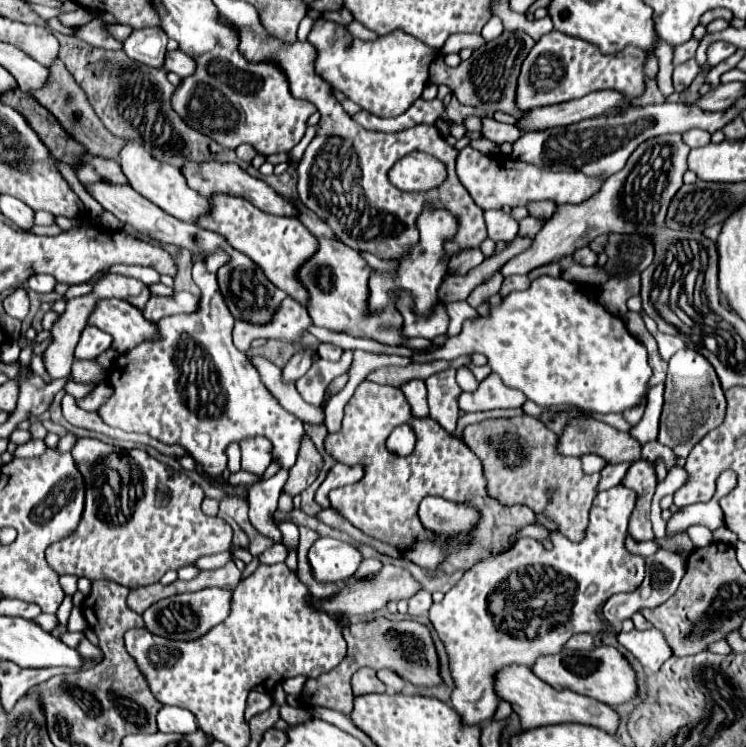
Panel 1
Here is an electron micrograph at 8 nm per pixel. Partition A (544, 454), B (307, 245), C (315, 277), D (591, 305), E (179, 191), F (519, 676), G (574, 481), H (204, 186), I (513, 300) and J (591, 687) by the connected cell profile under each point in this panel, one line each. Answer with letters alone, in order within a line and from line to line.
A G
B
C
D I
E
F
H
J

